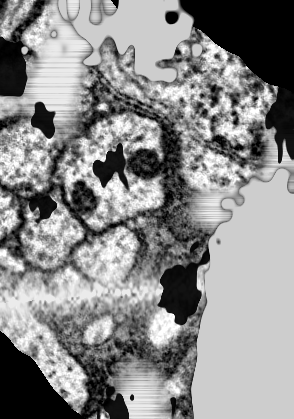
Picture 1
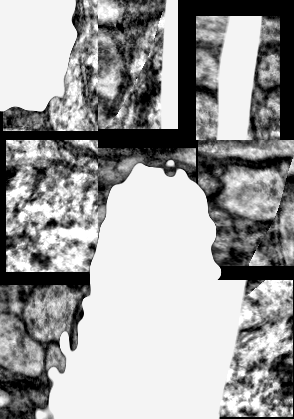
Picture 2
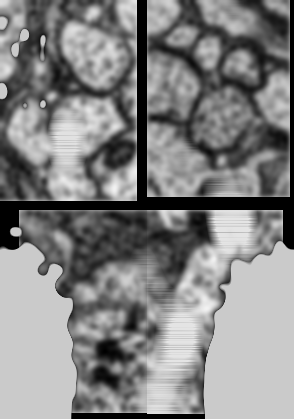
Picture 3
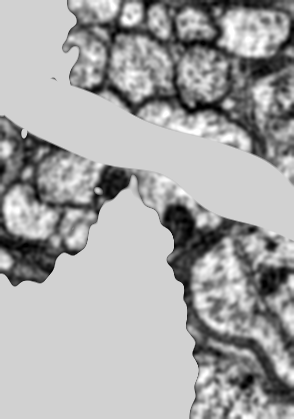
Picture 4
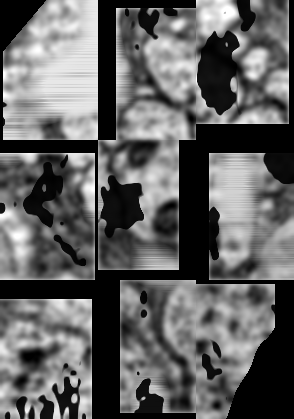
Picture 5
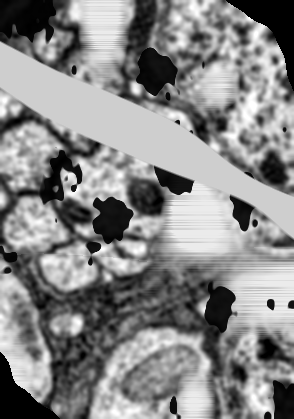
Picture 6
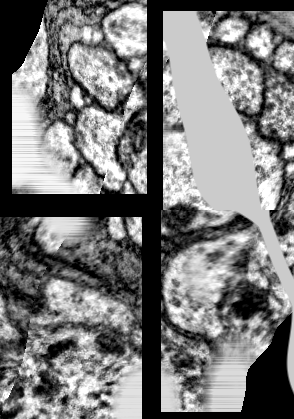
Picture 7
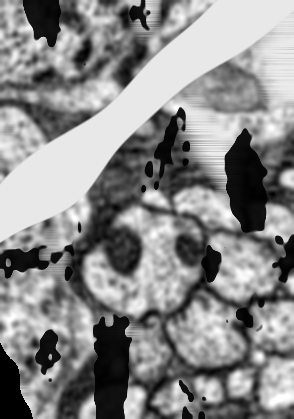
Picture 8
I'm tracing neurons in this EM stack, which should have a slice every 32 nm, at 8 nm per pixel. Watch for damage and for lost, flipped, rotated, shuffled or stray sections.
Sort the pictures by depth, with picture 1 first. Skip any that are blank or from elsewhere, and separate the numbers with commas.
1, 2, 3, 4, 5, 6, 7, 8

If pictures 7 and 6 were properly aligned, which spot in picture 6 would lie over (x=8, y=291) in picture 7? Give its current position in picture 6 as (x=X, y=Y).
(x=164, y=312)

